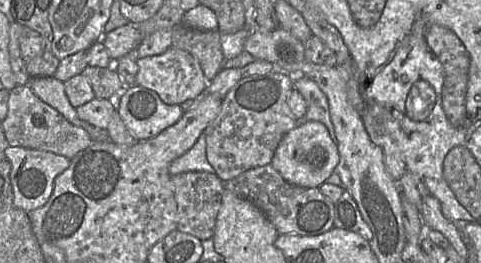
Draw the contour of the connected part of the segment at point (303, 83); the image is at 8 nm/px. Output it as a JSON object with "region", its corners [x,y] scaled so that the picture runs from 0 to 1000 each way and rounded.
{"region":[[[634,289],[609,293],[611,335],[624,350],[638,392],[638,422],[630,445],[617,452],[617,479],[640,460],[667,464],[678,479],[688,529],[699,544],[696,494],[678,361],[651,304]]]}

